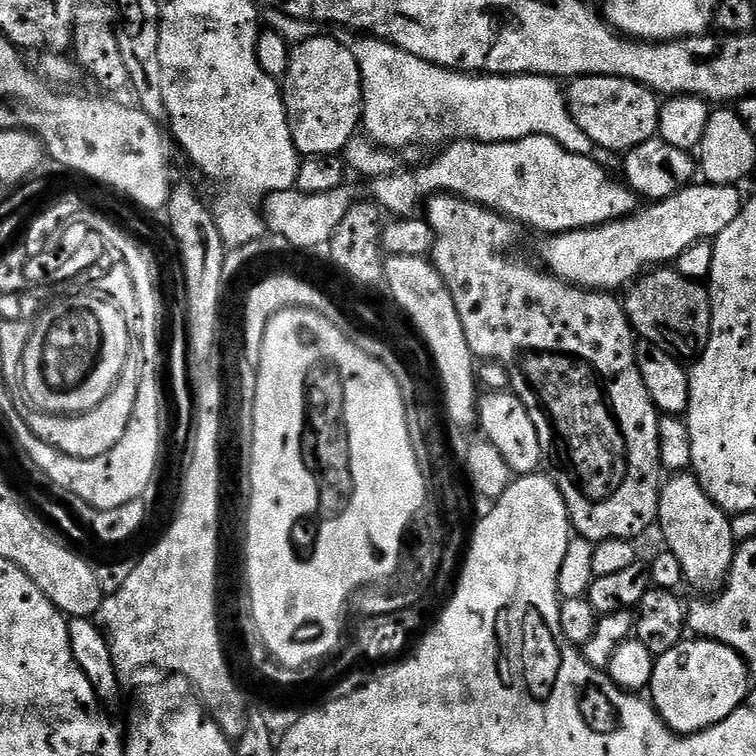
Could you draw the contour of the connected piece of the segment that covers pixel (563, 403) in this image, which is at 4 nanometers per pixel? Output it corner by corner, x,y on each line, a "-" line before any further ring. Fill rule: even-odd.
441,194
433,196
427,201
426,209
428,208
428,214
426,214
427,224
434,234
434,242
432,243
432,251
430,253
430,261
433,267
436,268
438,274
443,278
445,286
448,288
450,294
453,296
454,306
457,307
458,318
461,319
462,329
465,330
466,342
469,343
469,348
472,351
474,357
479,358
481,361
496,361
505,368
508,372
508,384
511,391
516,393
517,398
522,402
522,406
526,406
526,410
530,414
530,422
534,422
534,430
538,430
538,442
542,446
542,461
545,465
552,464
550,469
550,475
553,482
558,486
558,490
562,494
562,498
566,502
568,507
568,519
572,521
572,527
575,535
584,536
588,540
593,542
599,542
602,540
631,540
635,541
636,536
640,536
648,527
657,523
660,514
660,489
662,487
662,469
660,466
660,447
658,446
658,426
660,425
661,413
656,411
654,402
650,398
650,394
646,390
646,386
642,382
642,374
638,370
638,362
636,361
636,345
638,343
638,337
633,329
632,323
628,321
628,313
624,311
624,305
619,299
615,300
615,295
609,294
604,290
589,290
587,288
577,288
574,284
568,284
564,280
560,280
557,276
553,276
551,272
547,270
541,270
539,267
531,268
528,264
523,264
520,260
507,260
504,255
511,250
516,244
516,231
518,231
518,225
516,221
508,219
506,216
501,216
499,212
492,212
488,208
484,208
480,204
475,204
469,200
462,199
461,196
449,196
447,194

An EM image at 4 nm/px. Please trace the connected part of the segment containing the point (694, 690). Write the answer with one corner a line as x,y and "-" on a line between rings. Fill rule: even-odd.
685,638
674,650
655,657
650,685
650,703
664,719
664,725
677,736
693,736
695,732
718,726
748,697
750,673
748,663
730,646
717,640

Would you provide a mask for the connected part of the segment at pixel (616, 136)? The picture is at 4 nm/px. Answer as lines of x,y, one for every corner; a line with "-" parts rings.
578,76
567,85
566,99
574,122
597,149
623,154
659,133
661,101
645,84
617,76

